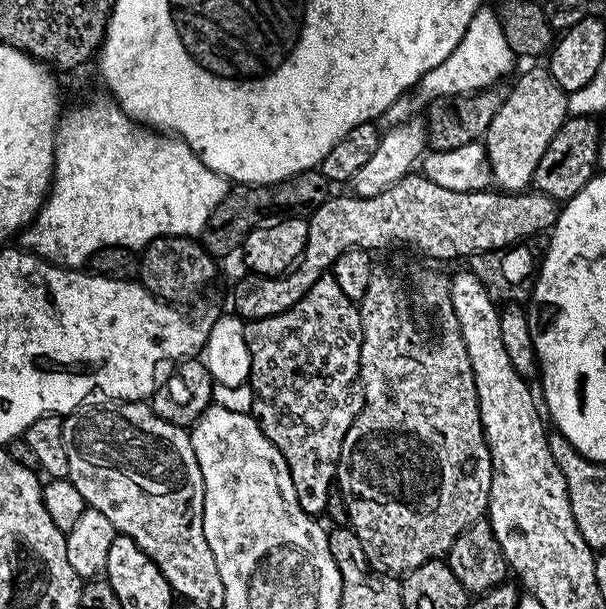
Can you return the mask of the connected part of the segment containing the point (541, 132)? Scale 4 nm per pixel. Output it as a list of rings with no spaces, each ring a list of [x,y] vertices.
[[[544,67],[523,73],[511,84],[503,106],[499,106],[499,114],[491,118],[491,126],[483,137],[485,152],[489,156],[491,180],[498,189],[508,193],[520,192],[532,185],[535,166],[539,166],[539,158],[543,158],[551,138],[555,138],[568,112],[567,93]]]

